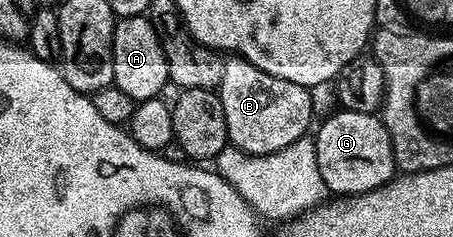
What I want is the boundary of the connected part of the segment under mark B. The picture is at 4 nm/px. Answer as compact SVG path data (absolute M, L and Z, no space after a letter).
M224 58L217 94L221 109L225 109L228 140L250 155L268 155L280 151L285 145L304 138L312 130L312 92L293 81L270 75L248 59Z

